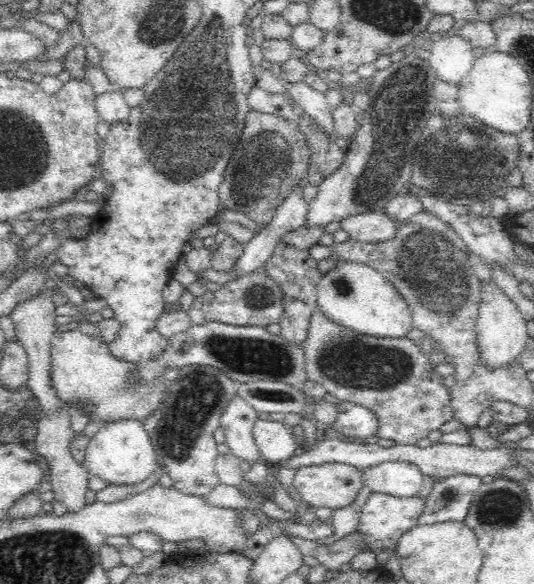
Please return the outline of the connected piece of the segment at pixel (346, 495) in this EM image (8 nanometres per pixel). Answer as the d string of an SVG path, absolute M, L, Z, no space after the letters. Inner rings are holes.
M323 463L322 465L306 465L298 467L292 486L308 505L328 507L332 511L349 506L354 498L365 493L362 473L350 465L339 463Z

